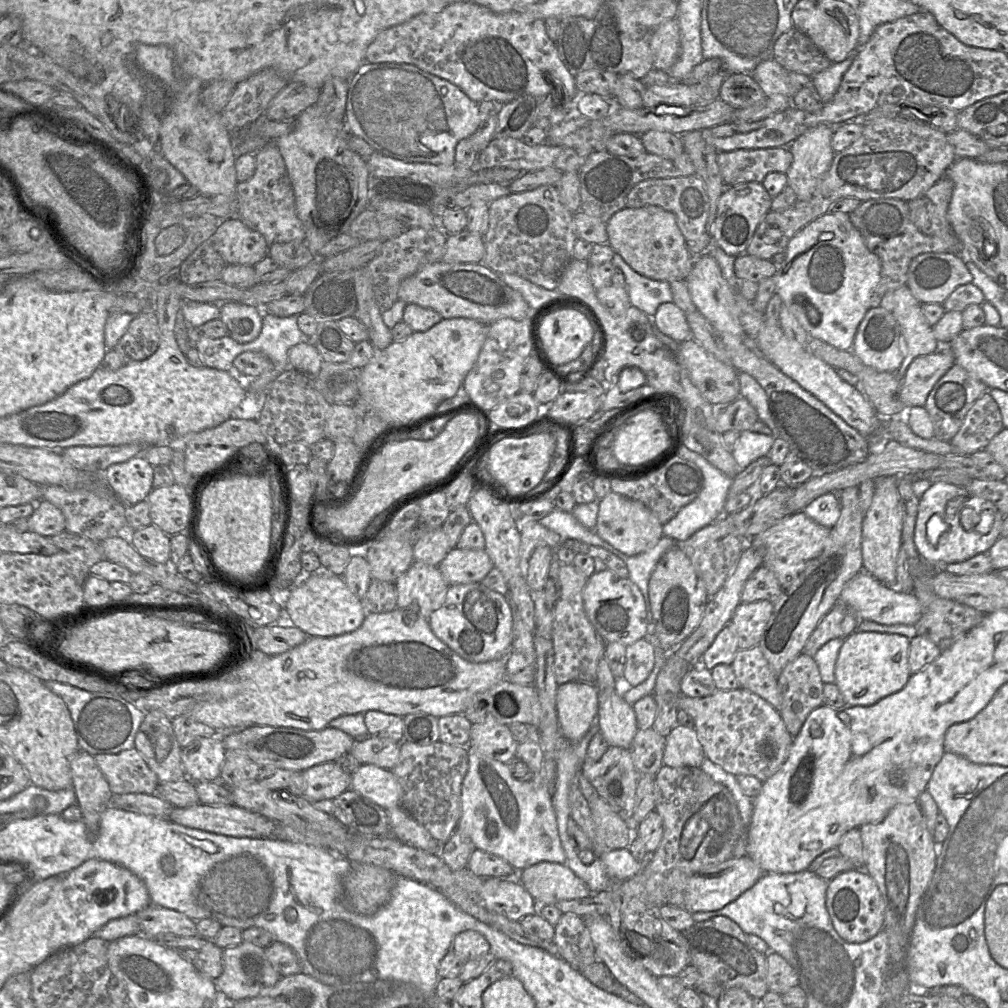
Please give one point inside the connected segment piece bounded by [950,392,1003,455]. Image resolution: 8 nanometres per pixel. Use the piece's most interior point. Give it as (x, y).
(983, 421)

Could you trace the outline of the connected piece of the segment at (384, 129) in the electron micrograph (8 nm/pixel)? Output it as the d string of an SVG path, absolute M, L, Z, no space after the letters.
M365 62L350 77L345 122L351 134L364 139L376 152L385 156L405 162L450 166L455 164L455 149L458 142L462 139L469 138L475 133L481 123L481 116L478 103L469 98L458 86L446 79L430 74L412 64Z

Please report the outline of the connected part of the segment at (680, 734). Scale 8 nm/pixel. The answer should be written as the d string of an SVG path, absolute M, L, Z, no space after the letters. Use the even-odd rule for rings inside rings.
M676 724L666 737L663 764L668 767L700 767L704 758L695 729Z

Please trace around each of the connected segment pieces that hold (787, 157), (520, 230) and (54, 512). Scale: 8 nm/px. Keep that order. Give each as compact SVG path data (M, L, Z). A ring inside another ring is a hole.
M788 147L718 151L717 163L728 186L747 182L762 183L771 172L786 173L793 162Z
M540 186L522 193L511 193L489 204L489 225L483 236L485 255L482 263L497 274L516 274L548 290L555 290L569 262L577 240L574 213L560 201L557 187Z
M43 499L35 504L35 511L28 519L29 531L44 537L53 537L66 530L66 522L62 512Z

